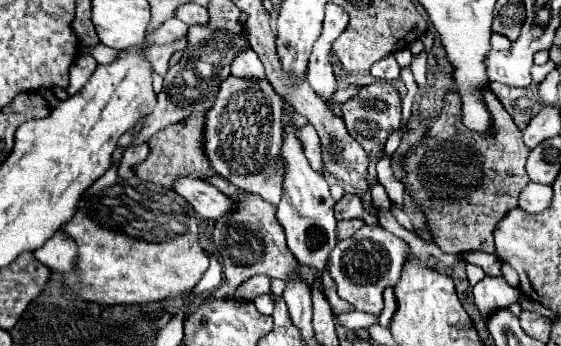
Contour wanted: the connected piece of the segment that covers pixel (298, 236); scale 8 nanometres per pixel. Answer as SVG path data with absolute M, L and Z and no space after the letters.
M284 110L284 148L282 158L286 164L284 178L284 194L278 206L278 222L286 232L286 242L296 260L312 270L324 270L328 264L328 256L336 246L336 218L334 218L334 200L328 190L328 182L320 172L314 172L302 152L302 146L296 138L296 128L288 124L290 112Z

